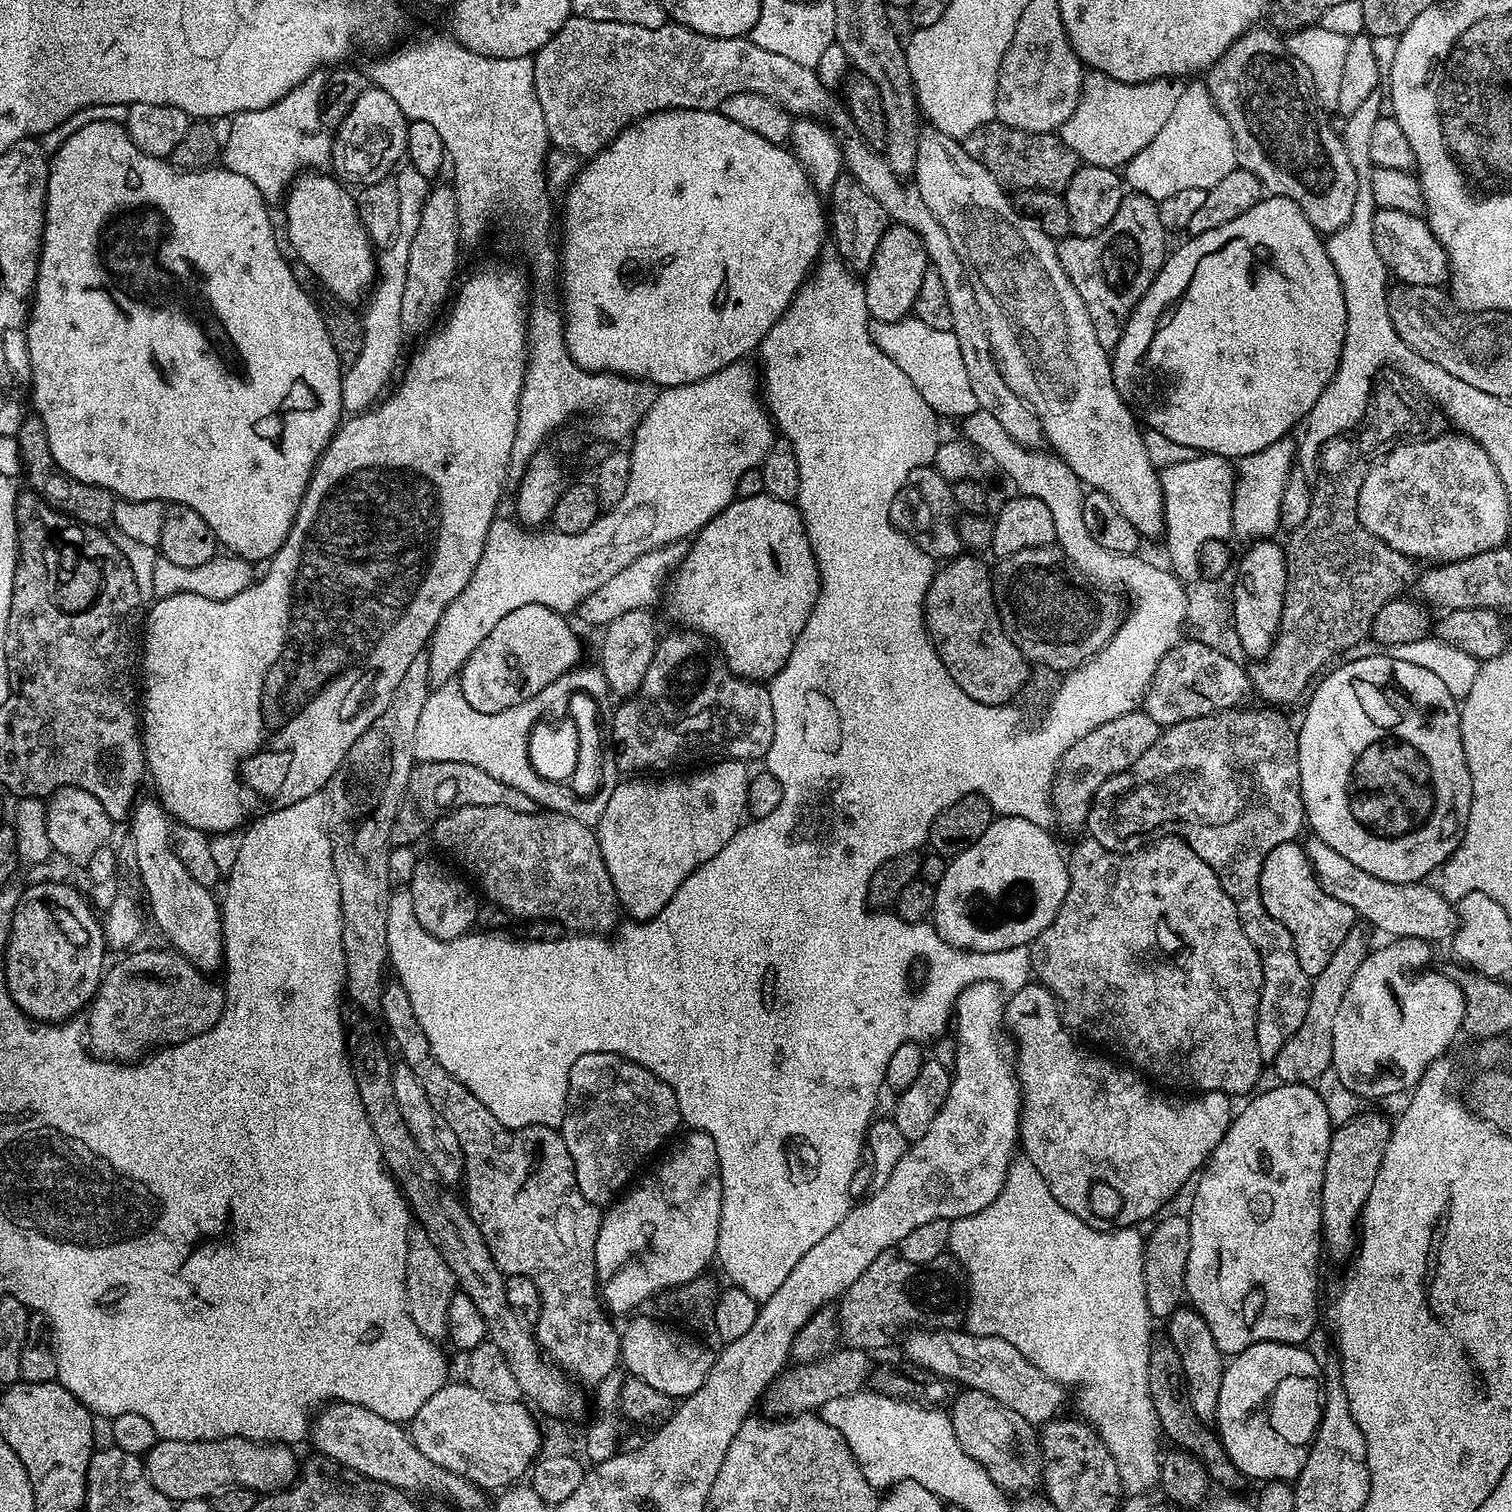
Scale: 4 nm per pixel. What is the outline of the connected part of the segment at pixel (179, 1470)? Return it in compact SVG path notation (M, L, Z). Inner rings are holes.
M230 1434L221 1440L157 1439L156 1445L143 1457L148 1480L173 1502L203 1500L211 1497L218 1486L242 1486L257 1494L279 1492L298 1475L298 1460L286 1444L247 1440Z

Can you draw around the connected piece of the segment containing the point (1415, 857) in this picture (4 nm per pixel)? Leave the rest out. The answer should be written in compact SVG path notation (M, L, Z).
M1390 654L1358 658L1349 664L1341 663L1339 667L1333 667L1311 689L1307 697L1307 700L1309 699L1308 709L1304 712L1304 721L1301 722L1300 728L1298 724L1296 749L1298 750L1300 789L1307 827L1309 829L1312 827L1311 835L1315 839L1326 842L1330 850L1338 850L1338 854L1342 854L1342 858L1347 858L1349 862L1354 862L1358 870L1366 870L1366 874L1374 874L1374 878L1382 878L1382 882L1419 884L1427 881L1429 879L1427 876L1432 871L1435 873L1454 854L1454 850L1460 844L1460 839L1464 837L1466 822L1470 818L1472 779L1470 770L1466 766L1466 754L1462 750L1457 697L1452 696L1450 690L1446 690L1444 683L1431 670L1426 670L1422 666L1414 666L1414 662L1402 662Z

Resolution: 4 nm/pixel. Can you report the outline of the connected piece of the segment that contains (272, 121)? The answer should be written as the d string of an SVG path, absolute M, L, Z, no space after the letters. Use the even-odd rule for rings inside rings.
M317 70L300 83L294 90L290 90L279 100L262 110L250 110L249 112L237 112L231 117L228 128L228 137L222 140L222 164L234 174L242 174L242 178L250 178L254 186L264 196L265 201L279 201L287 193L291 183L296 179L300 170L296 164L300 164L300 148L304 152L316 152L316 148L324 148L324 136L300 136L300 112L312 112L312 108L320 108L316 100L316 88L324 88L323 71Z

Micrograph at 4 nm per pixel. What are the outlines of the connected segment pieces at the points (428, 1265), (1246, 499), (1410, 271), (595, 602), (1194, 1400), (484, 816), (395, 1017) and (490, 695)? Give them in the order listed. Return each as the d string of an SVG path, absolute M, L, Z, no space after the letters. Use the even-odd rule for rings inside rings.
M416 1226L408 1233L408 1249L406 1250L406 1298L408 1299L408 1319L427 1340L443 1341L448 1334L448 1315L450 1314L450 1298L458 1290L458 1285L450 1266L446 1266L446 1258L442 1258L438 1246L430 1242L426 1230Z
M1285 438L1258 450L1249 456L1239 457L1235 465L1236 485L1232 499L1232 536L1243 542L1255 542L1275 537L1276 528L1281 527L1280 511L1289 474L1294 470L1296 450L1295 439Z
M1377 208L1374 214L1374 246L1378 246L1382 262L1399 283L1440 288L1443 280L1445 283L1449 279L1446 250L1438 238L1434 238L1423 215L1414 216L1400 210Z
M676 540L666 547L655 548L653 551L647 551L644 556L639 556L625 569L614 574L613 578L604 583L594 594L588 595L577 608L577 617L580 616L581 620L590 626L604 628L622 614L649 609L659 594L661 597L671 572L684 560L688 553L688 545L688 540Z
M1181 1306L1167 1321L1166 1338L1178 1350L1178 1358L1182 1358L1182 1370L1186 1370L1186 1386L1190 1390L1190 1406L1194 1406L1194 1414L1204 1425L1211 1425L1218 1410L1218 1390L1222 1390L1222 1374L1226 1357L1218 1350L1214 1342L1214 1334L1210 1334L1210 1326L1201 1318L1200 1313L1191 1306Z
M466 806L444 813L432 827L430 840L442 851L449 852L461 864L459 867L473 881L476 879L480 883L479 891L484 891L485 897L503 908L509 917L557 920L568 927L565 929L580 934L611 933L621 919L620 902L616 898L614 882L604 865L595 831L566 814L547 810L519 812L506 806Z
M388 982L380 995L379 1015L384 1015L384 1024L400 1051L399 1059L410 1070L414 1070L418 1082L426 1089L430 1102L434 1102L434 1110L446 1118L446 1126L454 1130L458 1138L458 1146L462 1146L464 1159L464 1175L462 1177L462 1199L468 1205L468 1212L474 1218L478 1230L482 1230L482 1238L486 1238L486 1246L505 1277L525 1276L538 1286L540 1295L540 1316L534 1325L534 1335L540 1348L546 1353L549 1361L555 1362L565 1373L573 1372L580 1380L591 1386L599 1384L606 1374L617 1371L621 1363L621 1333L611 1324L601 1298L600 1286L596 1282L596 1259L594 1246L598 1242L601 1209L590 1203L582 1194L576 1181L574 1162L570 1158L570 1150L566 1150L566 1142L555 1128L531 1124L525 1128L507 1128L490 1114L478 1098L458 1078L451 1076L434 1058L430 1038L426 1038L426 1030L414 1018L414 1006L410 1006L410 994L398 982Z
M537 604L510 610L510 614L478 642L478 650L470 654L464 669L458 673L466 702L482 714L494 714L534 698L561 674L571 672L581 663L580 640L568 620L567 615Z

